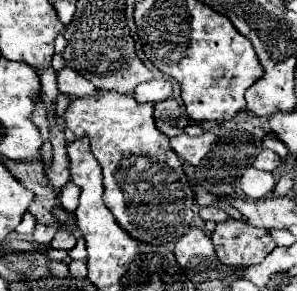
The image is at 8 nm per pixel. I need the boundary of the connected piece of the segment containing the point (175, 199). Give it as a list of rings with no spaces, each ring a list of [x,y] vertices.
[[[100,91],[98,97],[78,97],[64,113],[76,137],[88,135],[90,149],[104,175],[104,203],[122,229],[146,243],[168,243],[192,225],[194,191],[182,159],[170,147],[168,135],[154,125],[154,105],[140,105],[132,97]]]

